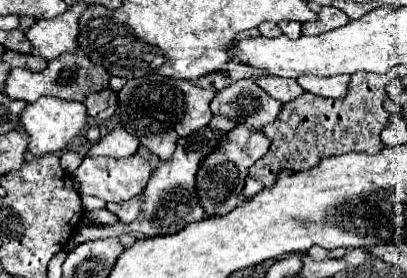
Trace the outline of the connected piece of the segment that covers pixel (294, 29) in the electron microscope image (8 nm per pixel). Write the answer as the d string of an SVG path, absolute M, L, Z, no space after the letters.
M279 22L279 28L291 40L297 40L301 36L301 22Z

